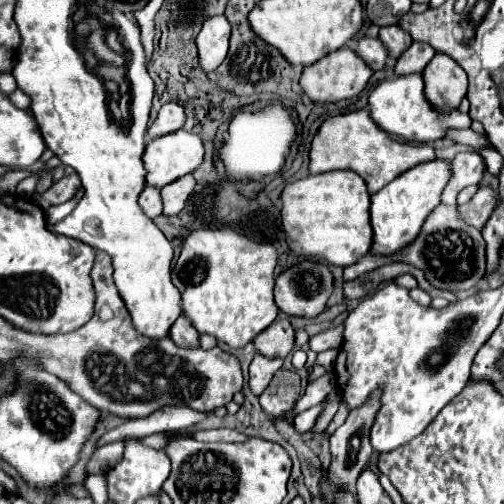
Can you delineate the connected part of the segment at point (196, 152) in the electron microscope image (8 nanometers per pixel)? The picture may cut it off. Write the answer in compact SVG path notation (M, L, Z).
M181 129L181 131L169 133L169 135L157 137L157 139L149 141L145 147L145 155L143 155L143 165L147 171L145 181L151 187L163 187L187 173L193 173L201 165L201 161L203 161L203 143L197 135Z

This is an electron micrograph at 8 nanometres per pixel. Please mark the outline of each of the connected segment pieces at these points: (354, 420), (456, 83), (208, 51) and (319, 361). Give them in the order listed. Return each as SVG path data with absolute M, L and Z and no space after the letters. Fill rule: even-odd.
M373 395L373 399L369 399L369 403L365 403L365 407L355 407L349 417L345 419L345 423L331 435L331 465L329 465L329 477L339 483L345 489L353 489L355 481L359 477L359 473L367 467L369 457L371 457L371 443L369 443L369 431L373 425L373 419L377 417L377 395Z
M437 53L423 69L425 97L437 111L453 111L467 93L467 73L449 55Z
M225 15L209 17L203 23L201 33L197 35L197 49L199 49L199 65L205 73L215 71L229 49L229 35L231 35L231 25L227 23Z
M336 350L321 352L317 355L315 364L323 366L327 371L333 371L337 355L338 351Z

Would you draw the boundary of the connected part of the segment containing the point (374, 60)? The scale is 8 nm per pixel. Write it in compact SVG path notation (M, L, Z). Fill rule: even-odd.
M359 37L357 45L355 45L355 53L361 55L361 59L365 59L365 63L373 71L383 69L385 61L387 61L387 49L383 47L383 43L379 39L373 39L373 37Z

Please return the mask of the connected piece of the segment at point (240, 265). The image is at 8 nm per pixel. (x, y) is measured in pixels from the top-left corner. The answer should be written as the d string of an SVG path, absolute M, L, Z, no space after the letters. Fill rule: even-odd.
M229 227L189 233L171 271L183 297L183 315L199 333L211 335L233 349L247 345L277 317L277 305L273 303L275 265L277 251L271 243L251 241Z

